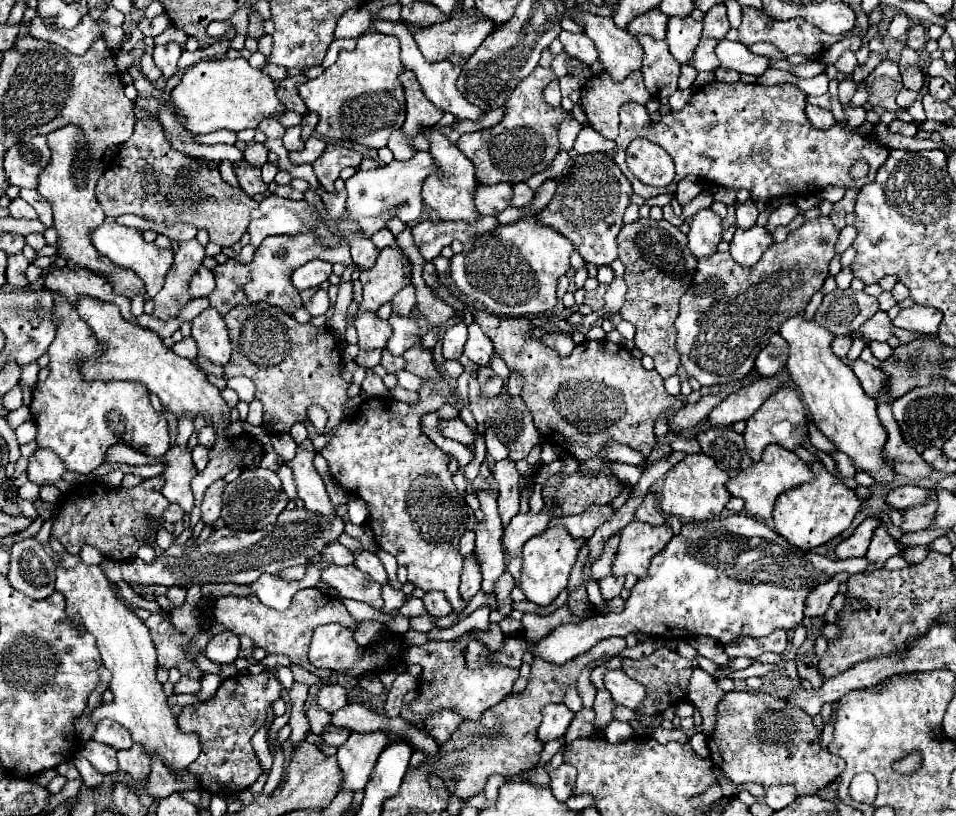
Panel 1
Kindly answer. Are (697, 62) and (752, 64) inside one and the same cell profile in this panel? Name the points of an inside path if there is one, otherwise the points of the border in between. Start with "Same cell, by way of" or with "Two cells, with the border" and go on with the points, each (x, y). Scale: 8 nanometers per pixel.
Two cells, with the border (719, 67), (719, 59), (715, 54), (715, 48), (717, 47), (717, 44), (720, 41)

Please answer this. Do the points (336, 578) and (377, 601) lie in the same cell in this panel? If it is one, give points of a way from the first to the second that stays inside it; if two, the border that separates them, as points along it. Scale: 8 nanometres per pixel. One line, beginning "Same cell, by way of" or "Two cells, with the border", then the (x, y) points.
Same cell, by way of (356, 592)

